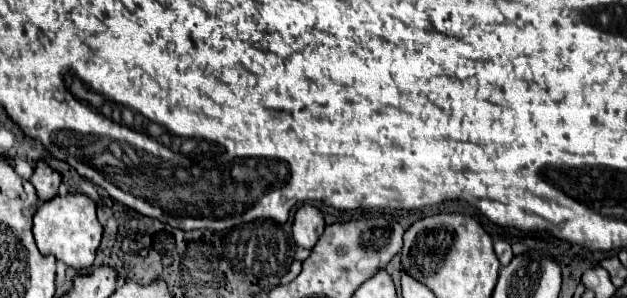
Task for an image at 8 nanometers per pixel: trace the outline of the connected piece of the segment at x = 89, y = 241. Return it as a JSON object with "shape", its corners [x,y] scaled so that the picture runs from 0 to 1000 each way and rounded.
{"shape":[[[134,651],[89,658],[80,678],[70,678],[54,718],[54,799],[61,839],[73,859],[83,852],[89,872],[102,879],[108,899],[137,906],[150,886],[153,839],[163,799],[163,758],[153,738],[153,685]]]}

